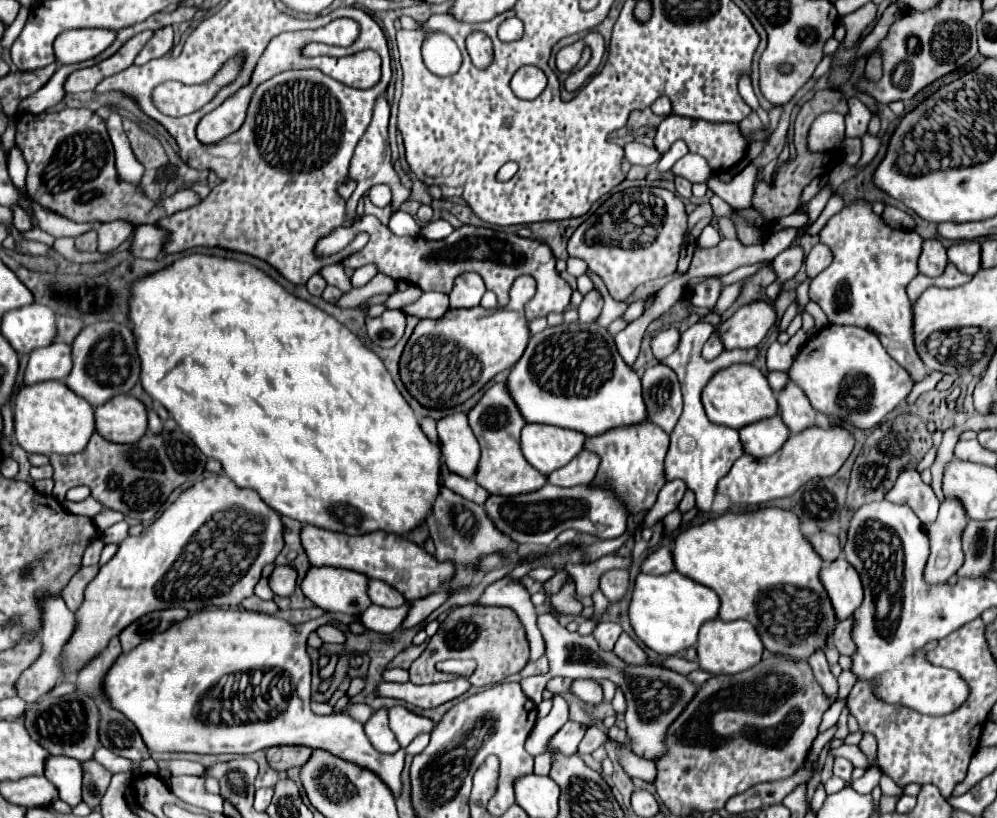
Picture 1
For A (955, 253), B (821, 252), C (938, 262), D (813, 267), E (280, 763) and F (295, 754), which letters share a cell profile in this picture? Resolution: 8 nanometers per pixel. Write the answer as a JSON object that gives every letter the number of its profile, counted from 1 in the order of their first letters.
{"A":1,"B":2,"C":3,"D":2,"E":4,"F":4}

